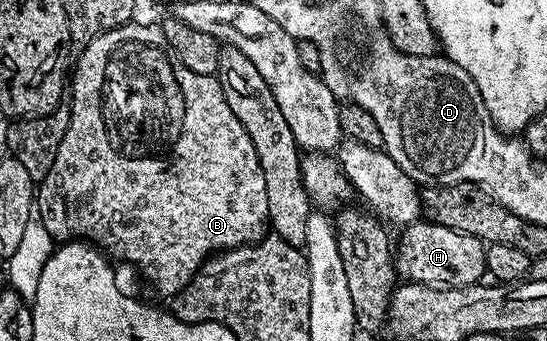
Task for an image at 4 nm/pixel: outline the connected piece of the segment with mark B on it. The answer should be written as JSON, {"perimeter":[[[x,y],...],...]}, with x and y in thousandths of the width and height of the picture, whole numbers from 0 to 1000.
{"perimeter":[[[245,59],[161,114],[152,144],[155,150],[148,173],[143,182],[139,173],[130,205],[133,299],[124,302],[126,361],[115,422],[108,422],[108,446],[101,446],[101,481],[93,481],[93,504],[86,504],[64,557],[64,592],[71,604],[79,660],[97,695],[99,713],[154,704],[216,771],[238,768],[269,824],[287,836],[289,856],[302,880],[314,877],[356,812],[360,789],[375,771],[377,757],[408,733],[426,733],[433,721],[455,721],[494,683],[481,493],[473,493],[466,422],[459,422],[459,399],[452,399],[444,364],[437,364],[437,340],[422,328],[422,305],[415,305],[415,282],[408,282],[402,238],[388,217],[349,211],[349,199],[336,194],[327,164],[320,164],[313,129],[305,129],[305,106],[298,106],[293,73],[271,76],[265,65]]]}

